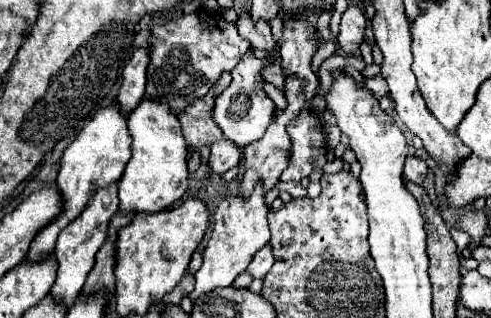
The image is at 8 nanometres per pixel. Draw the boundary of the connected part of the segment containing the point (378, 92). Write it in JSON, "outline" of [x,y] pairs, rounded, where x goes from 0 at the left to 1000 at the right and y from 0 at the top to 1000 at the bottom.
{"outline":[[[774,233],[762,239],[762,245],[754,245],[754,252],[741,252],[741,270],[745,270],[749,283],[758,283],[758,296],[762,296],[766,308],[778,308],[778,302],[790,296],[790,283],[786,283],[786,252],[782,252]]]}

